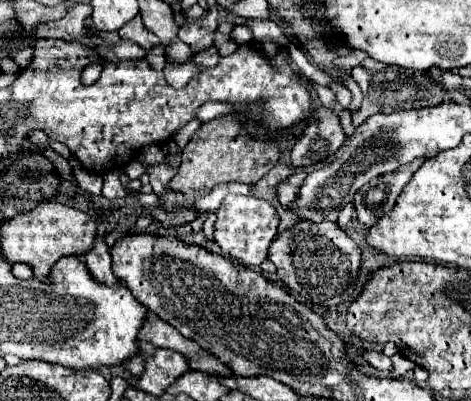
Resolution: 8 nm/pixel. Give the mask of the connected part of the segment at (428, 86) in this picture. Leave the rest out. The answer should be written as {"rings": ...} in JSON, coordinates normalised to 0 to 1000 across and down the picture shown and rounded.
{"rings":[[[749,170],[749,195],[771,224],[771,264],[749,289],[749,314],[762,314],[775,294],[792,284],[830,284],[847,274],[885,274],[885,269],[915,269],[928,259],[953,254],[953,239],[932,209],[919,209],[907,185],[877,180],[877,175],[834,175],[822,170],[813,180],[779,180],[775,170]]]}

